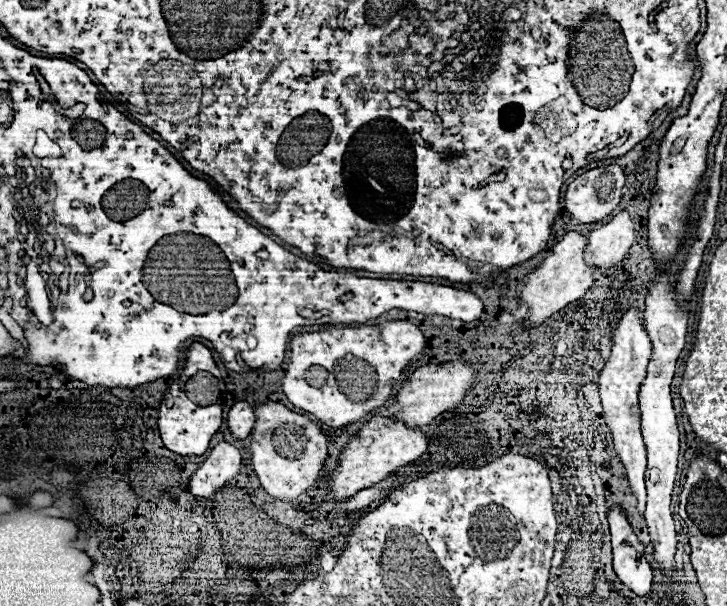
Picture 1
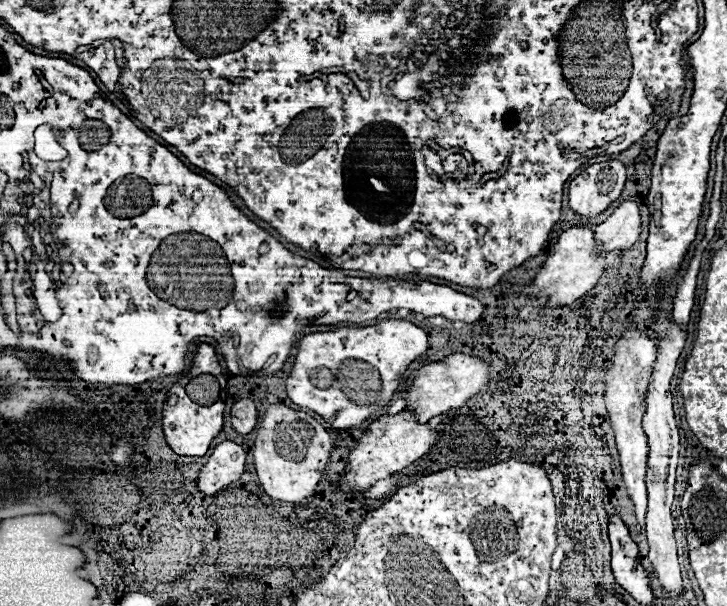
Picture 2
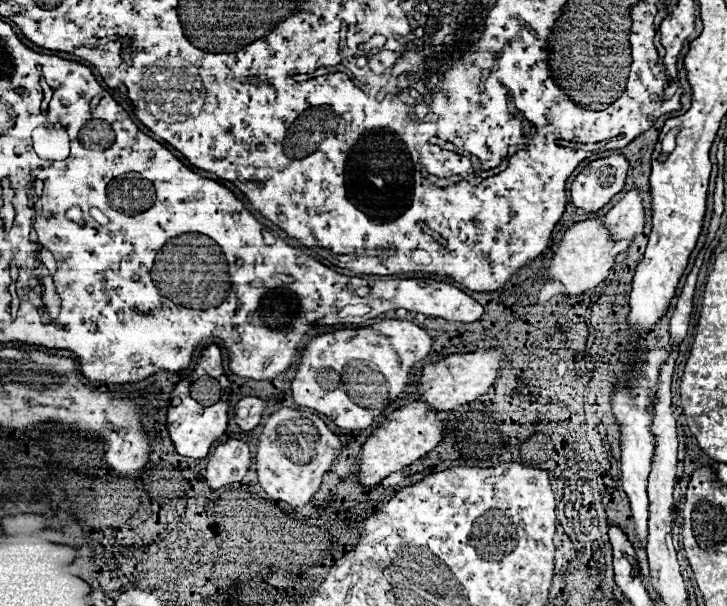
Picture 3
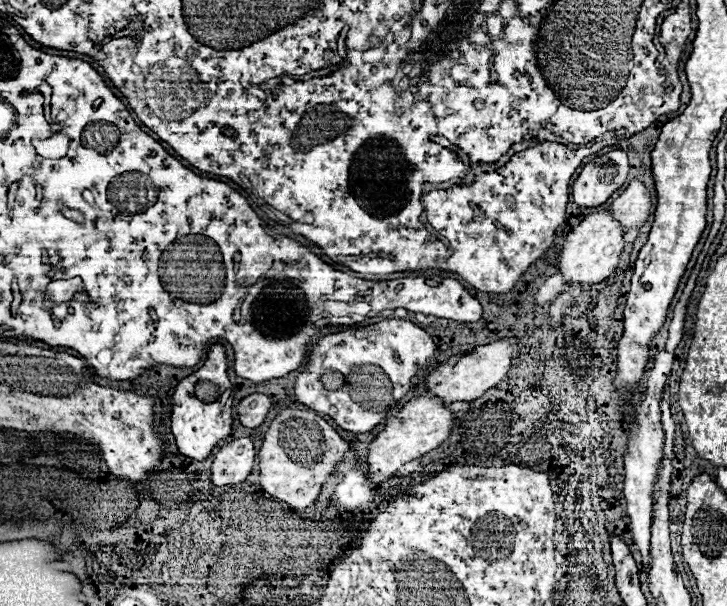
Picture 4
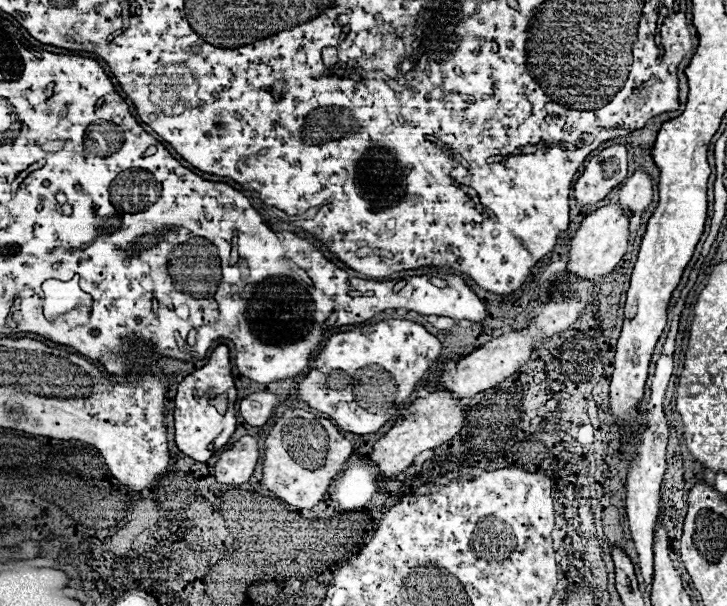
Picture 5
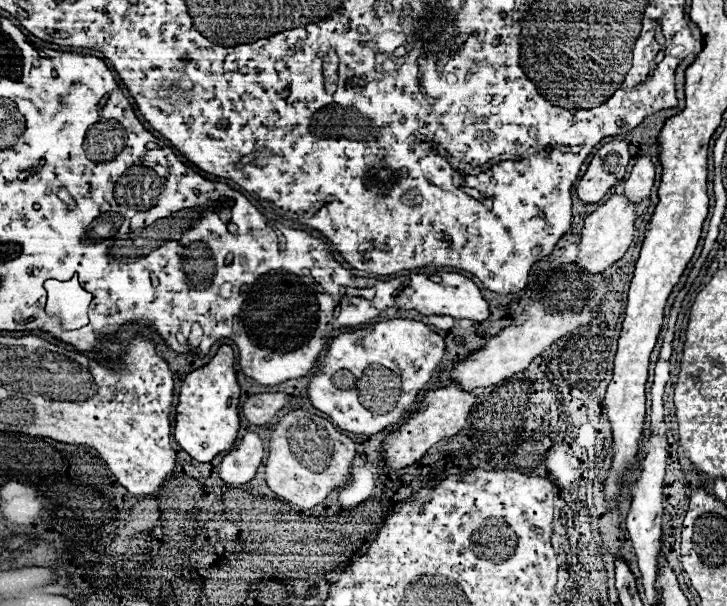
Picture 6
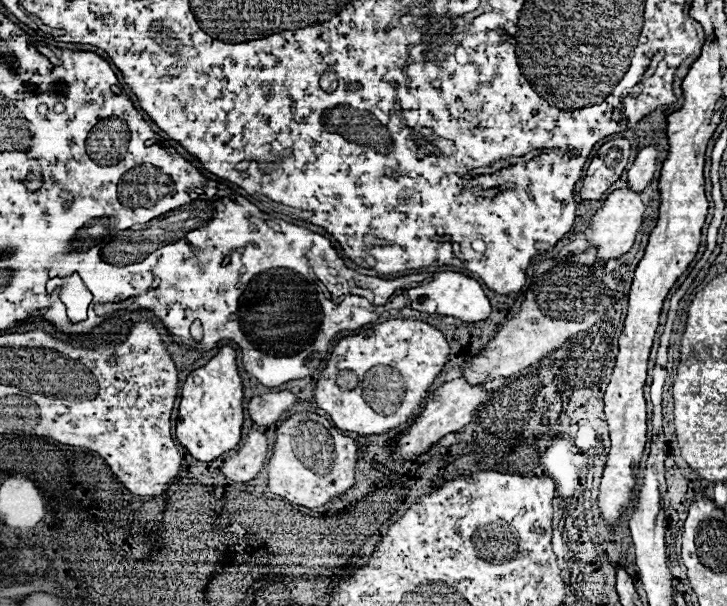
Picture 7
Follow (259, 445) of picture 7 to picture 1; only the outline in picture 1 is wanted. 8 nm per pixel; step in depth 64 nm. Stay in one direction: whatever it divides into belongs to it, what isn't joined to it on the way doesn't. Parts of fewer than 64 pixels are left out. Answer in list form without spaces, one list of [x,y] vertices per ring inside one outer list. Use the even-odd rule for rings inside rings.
[[[220,442],[212,448],[210,456],[194,472],[190,480],[190,492],[200,498],[212,496],[226,482],[236,478],[242,468],[242,452],[230,442]]]

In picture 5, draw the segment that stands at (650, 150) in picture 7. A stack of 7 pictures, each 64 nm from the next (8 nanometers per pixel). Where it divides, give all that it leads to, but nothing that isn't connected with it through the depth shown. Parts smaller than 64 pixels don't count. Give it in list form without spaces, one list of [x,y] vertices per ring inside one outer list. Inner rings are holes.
[[[646,168],[636,170],[620,188],[618,196],[624,210],[632,210],[632,214],[644,214],[652,202],[652,176]]]

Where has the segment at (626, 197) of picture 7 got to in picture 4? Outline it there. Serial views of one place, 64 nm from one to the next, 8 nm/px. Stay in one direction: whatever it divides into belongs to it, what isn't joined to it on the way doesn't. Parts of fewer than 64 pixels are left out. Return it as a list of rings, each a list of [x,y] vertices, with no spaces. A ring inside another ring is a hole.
[[[602,210],[586,216],[576,228],[572,228],[572,232],[566,236],[564,250],[558,258],[558,266],[566,282],[598,284],[616,270],[622,250],[624,250],[624,228],[620,226],[618,220],[614,220],[610,210]]]

